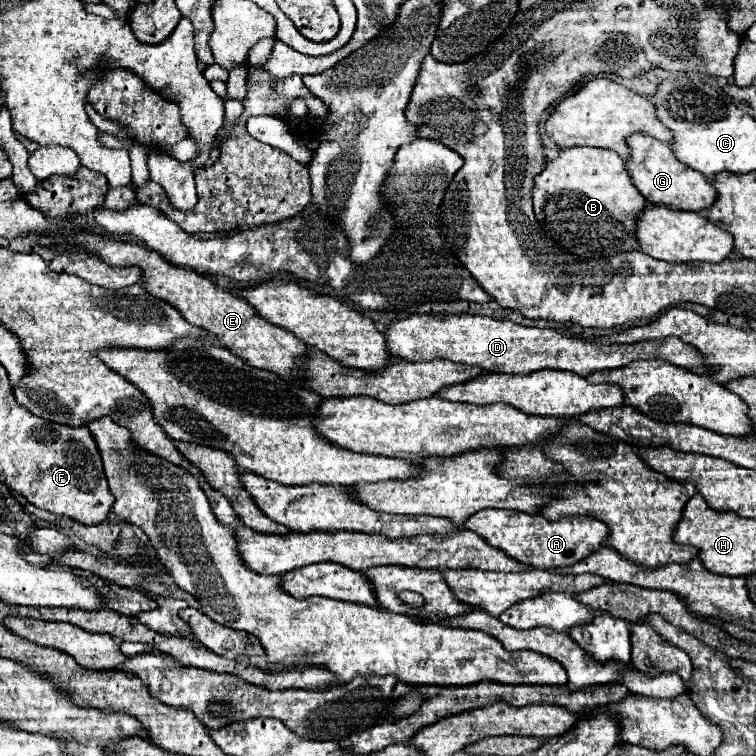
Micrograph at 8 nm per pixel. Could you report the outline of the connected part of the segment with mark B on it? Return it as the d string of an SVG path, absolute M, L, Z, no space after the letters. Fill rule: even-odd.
M560 148L554 160L548 160L544 170L534 178L534 214L544 232L566 250L606 250L606 256L622 250L638 250L634 236L636 216L646 208L646 198L632 184L624 160L610 150L598 148Z

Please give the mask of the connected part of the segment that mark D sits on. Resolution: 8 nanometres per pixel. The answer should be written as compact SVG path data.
M412 314L388 324L386 346L392 356L400 356L408 362L430 362L434 358L444 358L450 362L460 362L468 366L480 366L484 372L504 372L504 374L530 374L534 370L554 368L568 370L578 376L588 376L596 370L610 370L626 366L634 360L666 360L674 366L708 376L708 368L702 368L702 354L690 348L678 338L644 340L638 344L594 344L590 340L580 340L566 336L562 330L550 328L528 328L514 324L510 320L494 320L488 316L472 314Z

